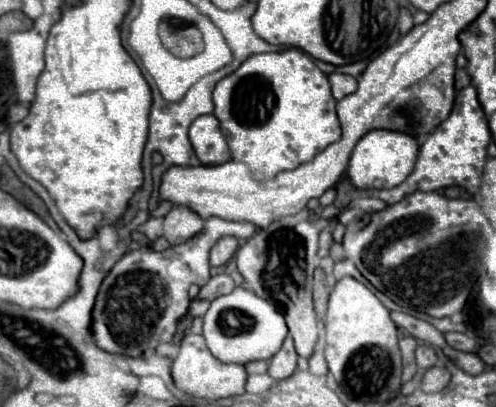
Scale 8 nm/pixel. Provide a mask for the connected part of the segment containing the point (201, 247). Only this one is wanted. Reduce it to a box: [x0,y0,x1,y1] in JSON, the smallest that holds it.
[92,218,256,356]

